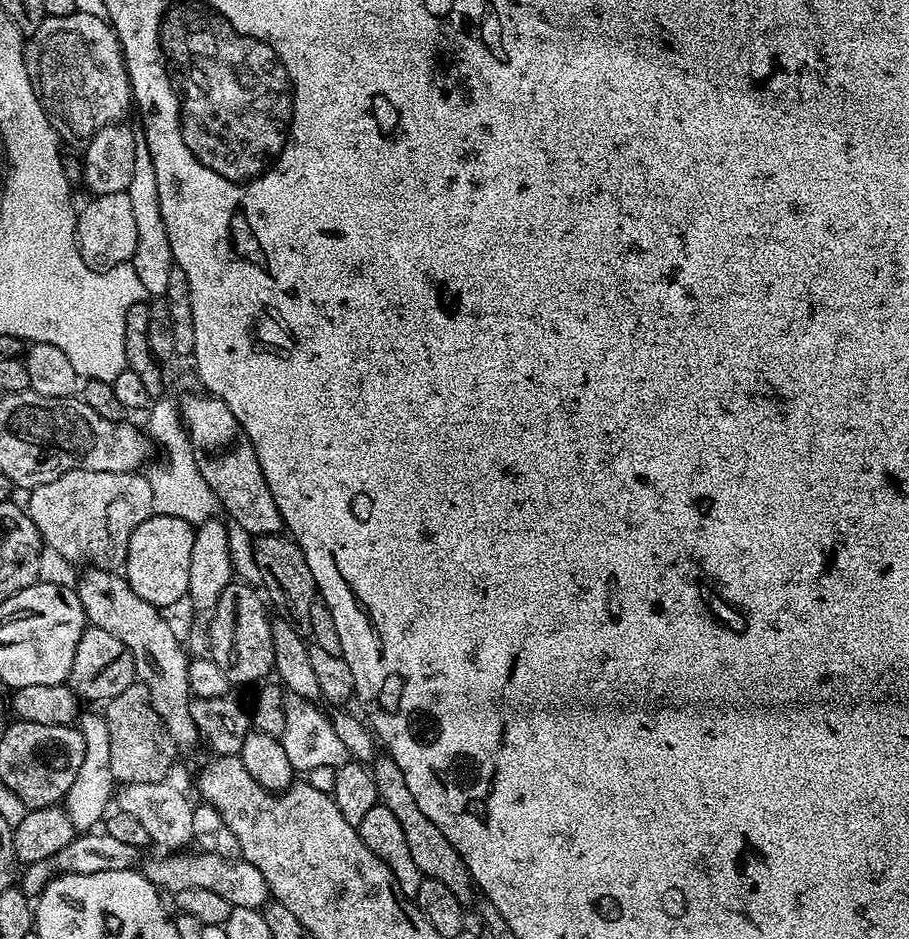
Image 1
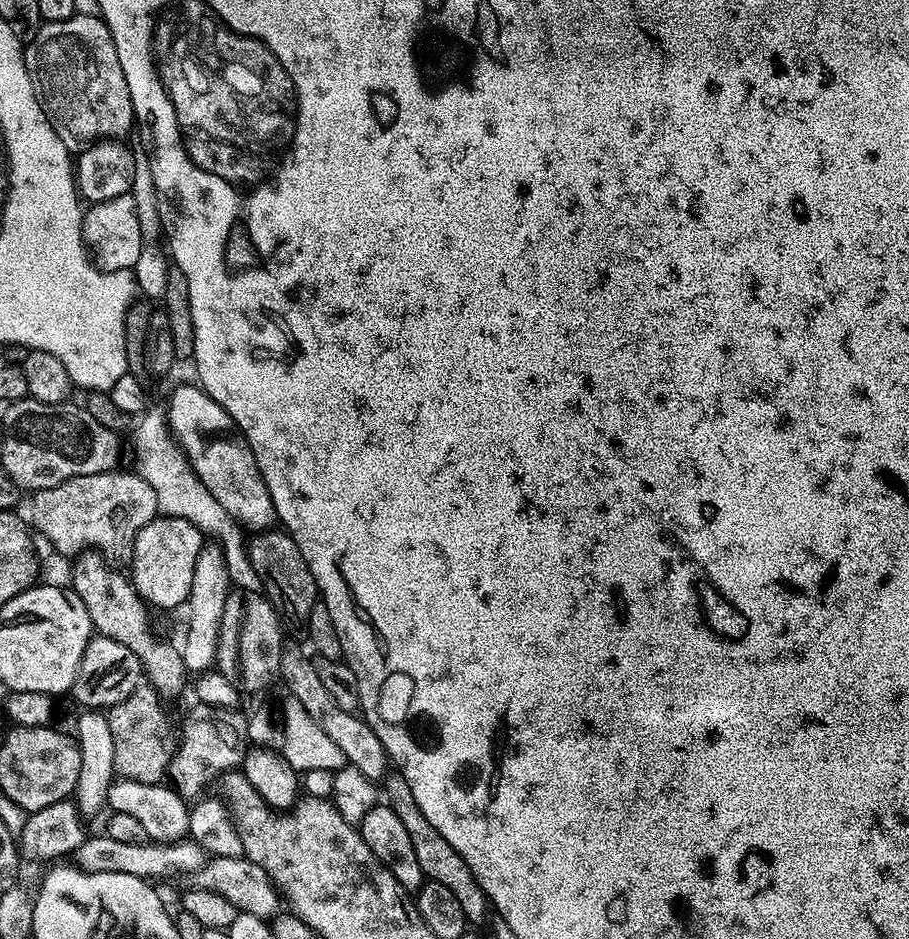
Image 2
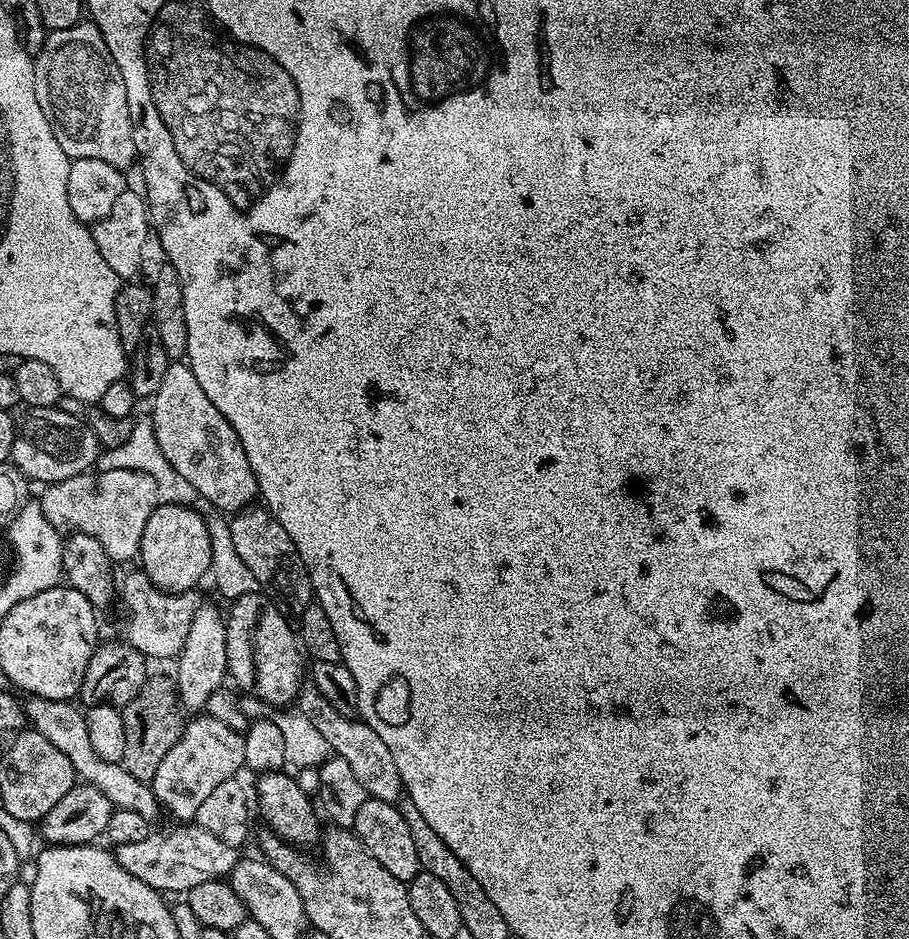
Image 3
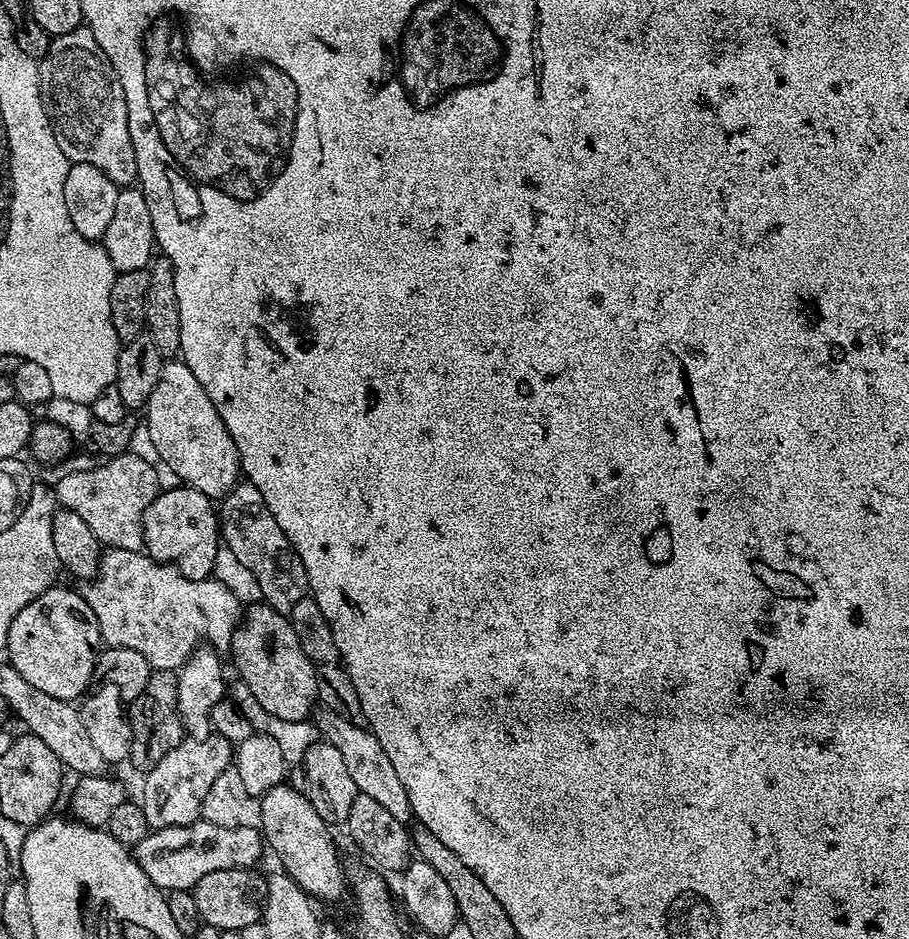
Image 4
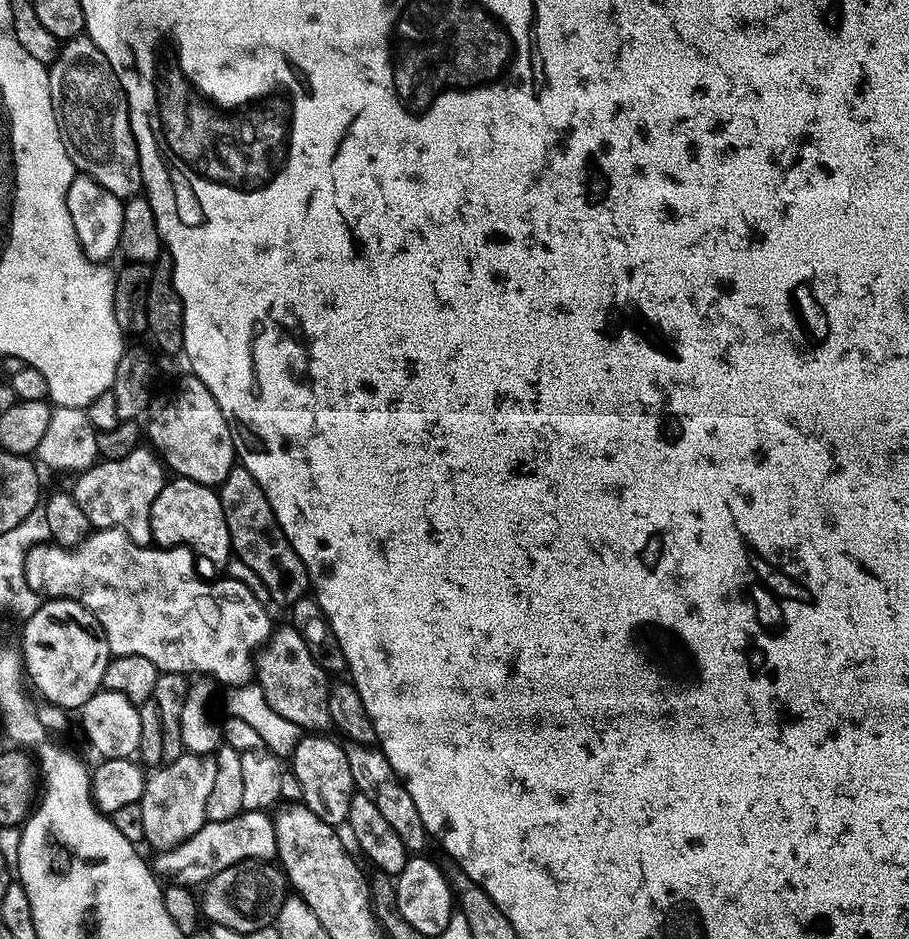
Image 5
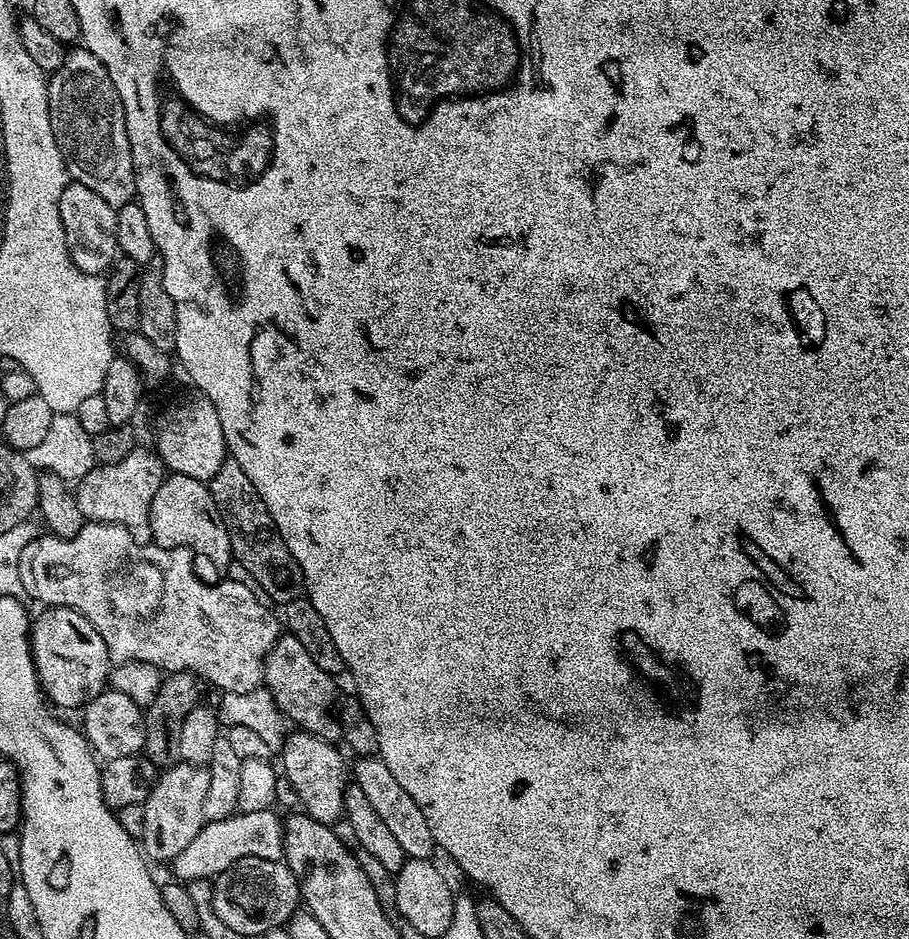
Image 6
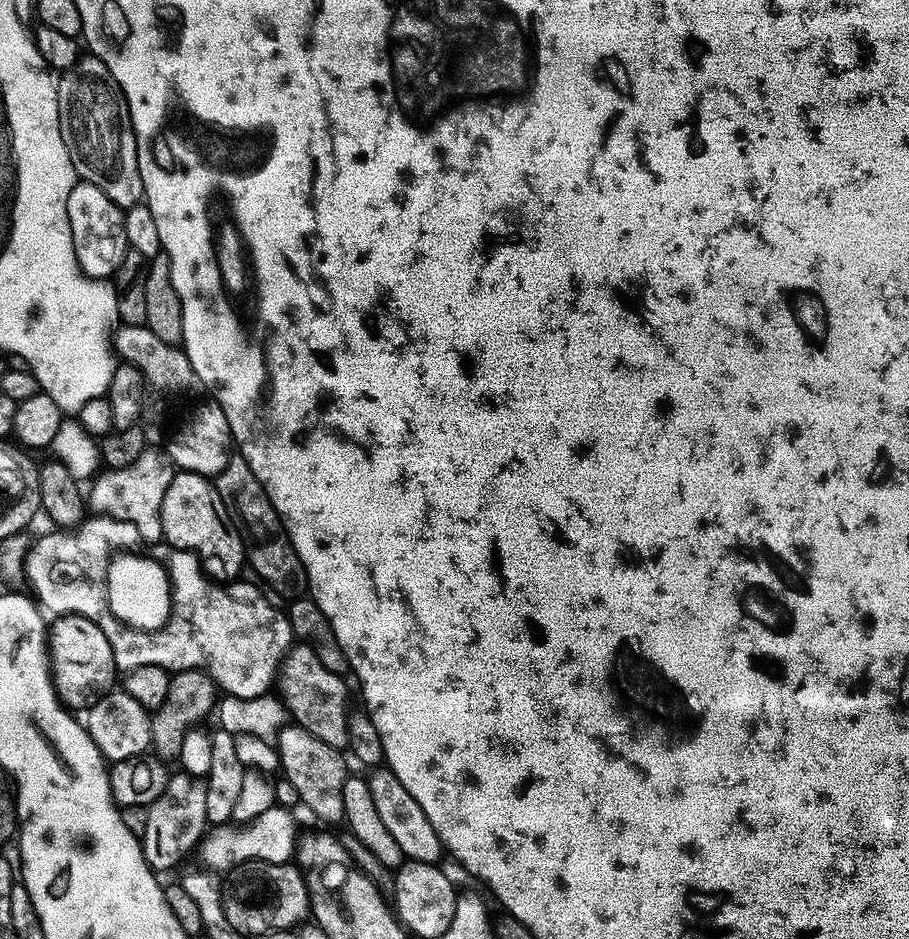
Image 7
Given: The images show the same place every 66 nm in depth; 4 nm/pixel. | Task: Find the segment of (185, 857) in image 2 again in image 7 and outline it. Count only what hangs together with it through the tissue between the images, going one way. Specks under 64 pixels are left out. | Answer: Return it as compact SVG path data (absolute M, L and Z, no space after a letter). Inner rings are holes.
M275 804L250 823L241 826L219 825L203 837L200 844L202 856L216 872L231 871L249 860L260 860L267 864L289 863L298 843L298 831L292 815L289 809Z

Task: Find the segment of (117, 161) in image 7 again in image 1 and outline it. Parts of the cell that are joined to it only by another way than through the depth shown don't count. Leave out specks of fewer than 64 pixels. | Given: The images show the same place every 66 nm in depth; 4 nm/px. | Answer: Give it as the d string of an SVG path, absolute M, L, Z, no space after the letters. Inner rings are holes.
M77 11L65 16L45 16L38 30L27 37L24 61L36 97L40 99L48 121L52 123L52 129L61 141L87 142L98 130L119 125L123 121L120 119L127 114L128 107L133 107L132 83L128 81L128 72L124 69L124 51L120 48L116 31L103 16Z

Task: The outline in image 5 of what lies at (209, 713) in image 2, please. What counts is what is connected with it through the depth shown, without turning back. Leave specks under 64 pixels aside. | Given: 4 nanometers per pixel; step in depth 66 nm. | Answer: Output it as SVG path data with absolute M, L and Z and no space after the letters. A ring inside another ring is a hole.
M181 754L177 760L167 761L157 767L156 772L144 782L144 793L140 799L142 823L145 826L145 841L161 850L175 849L178 844L188 840L208 820L206 798L214 786L216 761L211 755L194 756Z

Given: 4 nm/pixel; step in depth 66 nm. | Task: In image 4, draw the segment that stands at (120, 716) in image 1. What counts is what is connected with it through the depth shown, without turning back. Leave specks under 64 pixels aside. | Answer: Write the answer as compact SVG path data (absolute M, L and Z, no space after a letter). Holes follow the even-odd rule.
M152 670L149 682L138 698L134 698L127 705L128 721L132 731L132 755L130 764L141 770L158 766L174 746L185 739L186 733L180 724L180 715L176 709L178 686L176 685L176 672L172 670Z

